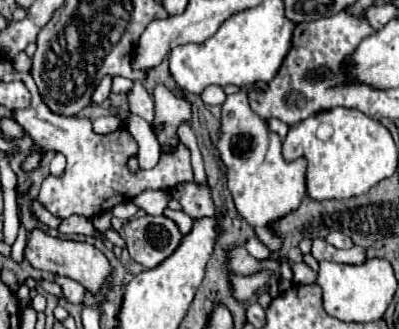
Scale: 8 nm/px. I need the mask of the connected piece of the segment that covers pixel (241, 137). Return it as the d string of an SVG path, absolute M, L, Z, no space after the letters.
M245 90L227 96L225 104L221 106L221 128L215 148L223 166L227 168L227 188L233 196L237 212L247 220L257 238L271 252L279 252L283 242L265 238L271 236L273 224L285 214L297 210L297 206L305 198L305 158L297 158L293 162L283 160L279 136L269 130L267 120L263 120L249 108L249 98Z

